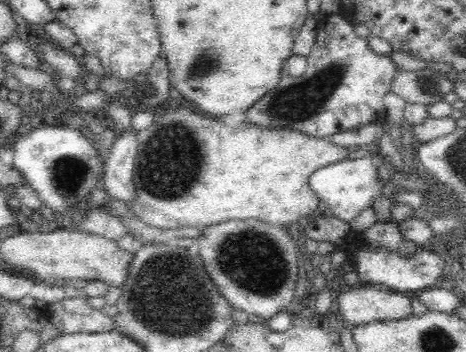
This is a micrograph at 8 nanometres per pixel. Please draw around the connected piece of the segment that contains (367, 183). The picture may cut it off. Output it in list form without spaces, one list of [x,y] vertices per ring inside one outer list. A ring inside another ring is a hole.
[[[372,151],[369,156],[356,159],[353,156],[315,169],[309,175],[307,184],[319,196],[319,199],[327,204],[337,219],[348,224],[353,223],[362,211],[371,207],[373,199],[382,193],[383,184],[377,178],[377,155],[377,152]]]

